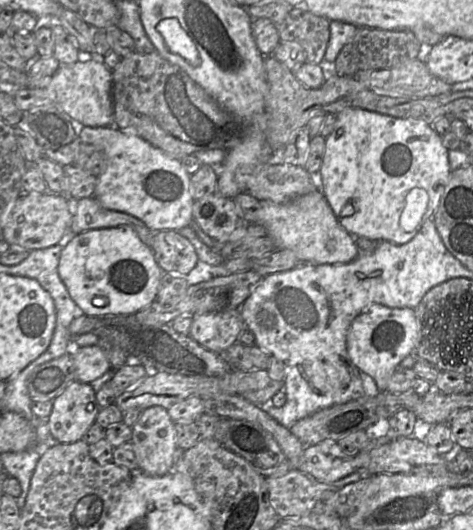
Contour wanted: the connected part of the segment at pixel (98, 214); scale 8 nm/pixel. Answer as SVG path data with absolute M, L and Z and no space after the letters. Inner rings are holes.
M92 196L82 199L68 198L69 211L72 215L71 232L79 234L87 230L130 226L140 239L151 247L154 232L138 218L103 208Z

